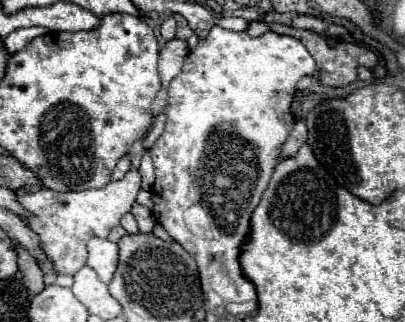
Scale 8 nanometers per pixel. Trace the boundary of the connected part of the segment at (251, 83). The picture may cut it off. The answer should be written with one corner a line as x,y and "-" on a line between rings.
216,25
184,59
180,75
168,87
166,103
156,97
152,99
150,109
154,118
162,111
168,115
164,133
152,149
146,149
152,153
156,171
152,187
152,213
168,235
194,257
202,291
216,291
224,303
244,303
256,299
254,285
242,275
238,265
240,245
248,235
250,215
260,203
260,197
280,159
282,143
294,127
290,105
294,101
296,83
300,77
312,75
314,71
316,63
312,55
294,37
266,33
254,39
248,33
226,31

